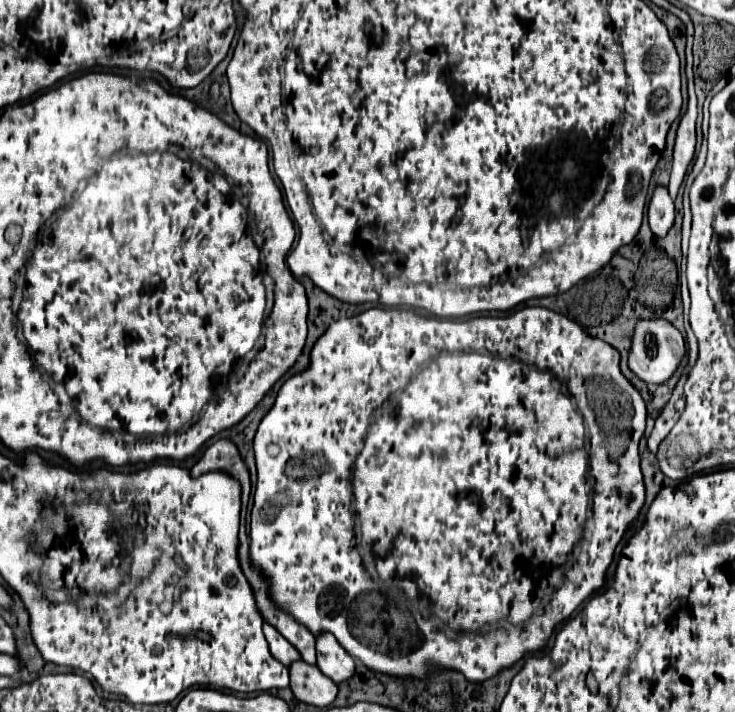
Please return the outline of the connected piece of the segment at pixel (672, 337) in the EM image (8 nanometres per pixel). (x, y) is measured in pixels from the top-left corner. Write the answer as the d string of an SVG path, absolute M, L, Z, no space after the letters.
M656 319L656 321L638 321L636 331L634 331L634 343L630 351L630 369L646 383L666 383L674 371L678 369L680 361L686 355L686 341L682 333L668 321Z

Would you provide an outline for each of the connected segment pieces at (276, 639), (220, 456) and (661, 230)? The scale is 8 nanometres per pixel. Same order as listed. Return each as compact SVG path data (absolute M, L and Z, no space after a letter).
M264 623L264 635L266 635L270 653L274 655L274 659L278 659L286 667L290 667L290 663L298 661L298 651L294 651L294 647L290 647L290 643L286 643L286 639L282 639L282 635L278 635L278 631L274 631L274 627L268 627L268 623Z
M222 439L222 441L212 443L204 451L202 459L190 469L190 475L192 477L200 477L200 475L210 473L210 471L222 471L222 473L228 473L230 477L234 477L240 483L240 487L242 487L242 503L248 501L248 495L250 495L250 475L248 475L246 465L240 459L238 449L230 441Z
M656 187L650 205L648 205L648 223L656 239L664 239L674 225L676 209L664 187Z

